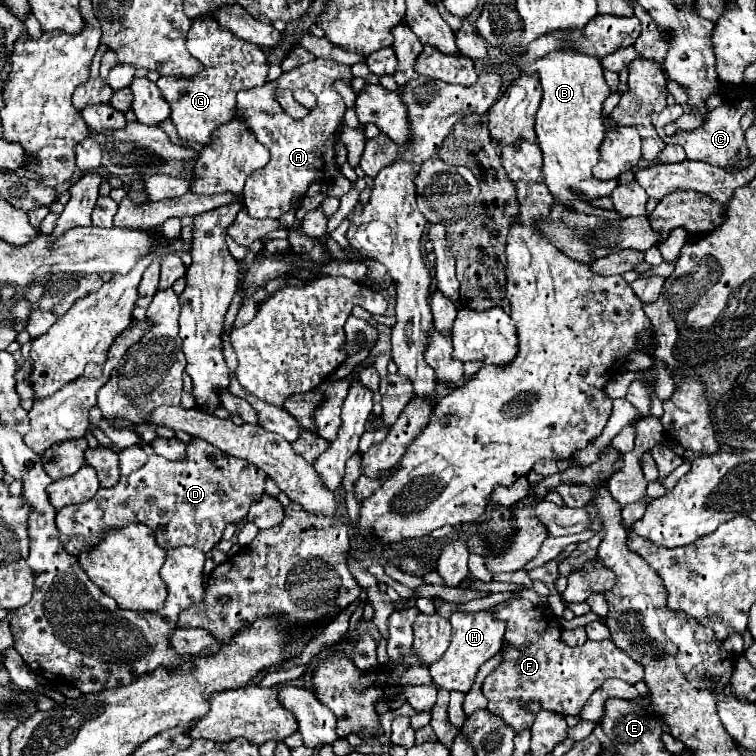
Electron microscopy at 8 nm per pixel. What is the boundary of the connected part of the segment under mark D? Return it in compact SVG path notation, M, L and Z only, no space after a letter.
M192 438L186 448L186 456L182 460L166 460L166 458L150 458L140 470L132 472L128 478L122 476L114 488L100 488L96 496L82 504L64 506L56 512L56 528L60 532L62 548L78 558L82 552L90 552L106 532L128 526L132 522L146 524L154 530L156 540L162 548L178 548L178 546L194 546L208 554L224 534L224 528L234 522L240 524L252 502L258 502L265 490L266 474L245 460L222 454L216 446L208 444L202 438Z

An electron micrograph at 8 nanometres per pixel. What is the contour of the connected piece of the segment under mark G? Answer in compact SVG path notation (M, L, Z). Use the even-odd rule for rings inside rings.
M212 14L192 20L192 28L186 34L186 48L204 64L204 70L194 78L160 76L156 84L172 108L170 120L174 122L180 138L184 142L200 142L206 146L210 142L210 134L218 126L234 120L236 94L240 90L250 90L266 82L268 62L258 46L242 42L230 30L220 28Z

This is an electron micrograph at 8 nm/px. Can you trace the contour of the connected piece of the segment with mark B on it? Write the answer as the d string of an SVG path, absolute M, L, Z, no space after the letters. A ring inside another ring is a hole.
M560 48L538 58L538 62L526 66L522 72L538 74L542 84L542 102L536 114L536 136L544 152L542 172L550 192L562 206L568 206L568 202L590 202L610 196L618 182L592 178L592 166L600 158L600 144L604 140L602 106L610 96L610 88L602 76L600 58L588 56L576 48ZM572 188L580 190L582 196L570 192Z

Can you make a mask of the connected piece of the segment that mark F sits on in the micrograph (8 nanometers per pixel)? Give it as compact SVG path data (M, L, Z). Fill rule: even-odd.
M516 598L490 608L496 620L506 622L502 664L494 668L482 682L482 692L488 698L488 710L500 716L514 734L532 728L536 714L526 706L538 702L544 710L562 716L580 714L586 700L610 678L620 678L628 684L638 684L644 680L644 670L628 654L614 646L612 640L592 642L584 646L570 648L560 640L562 628L560 620L552 614L548 606L532 604L530 600ZM544 626L552 626L544 630Z

